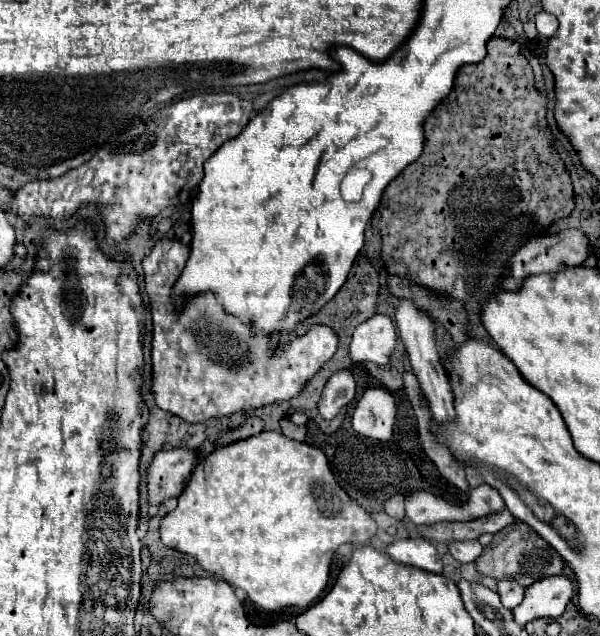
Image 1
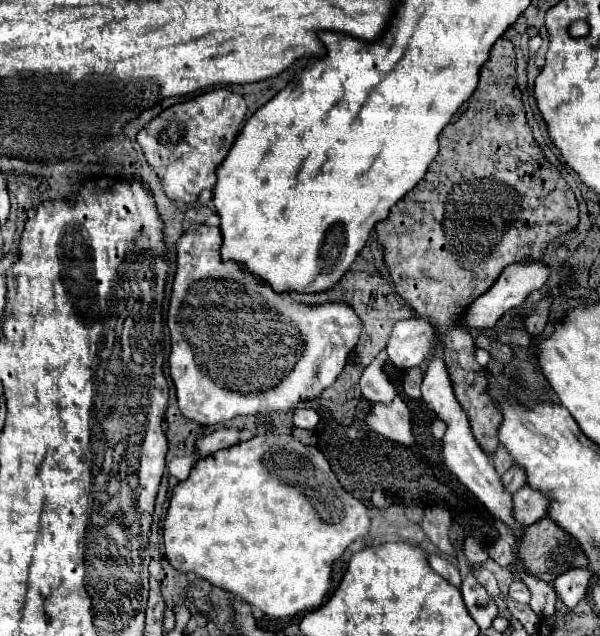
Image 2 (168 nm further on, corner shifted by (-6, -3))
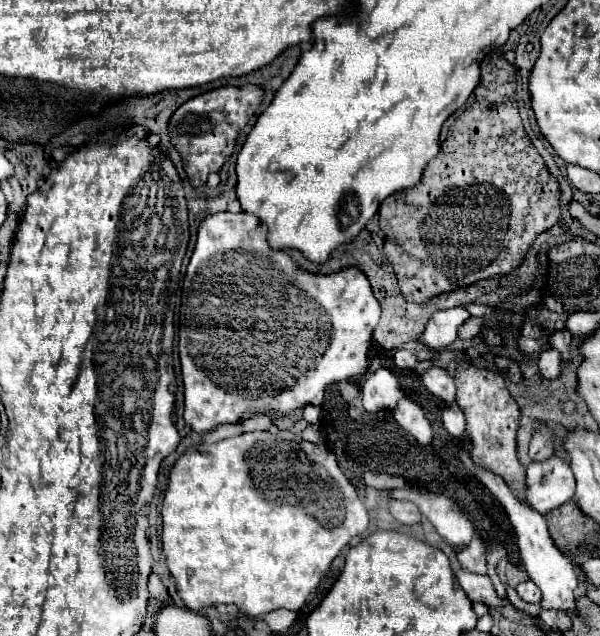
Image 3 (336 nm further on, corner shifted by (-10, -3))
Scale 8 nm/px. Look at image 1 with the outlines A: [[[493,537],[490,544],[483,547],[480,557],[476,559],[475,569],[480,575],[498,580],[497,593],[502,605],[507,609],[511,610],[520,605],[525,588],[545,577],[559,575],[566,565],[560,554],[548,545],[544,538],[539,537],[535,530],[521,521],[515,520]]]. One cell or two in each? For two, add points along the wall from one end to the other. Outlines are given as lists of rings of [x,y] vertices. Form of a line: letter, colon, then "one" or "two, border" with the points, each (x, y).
A: two, border (498, 580), (513, 579), (524, 588)

